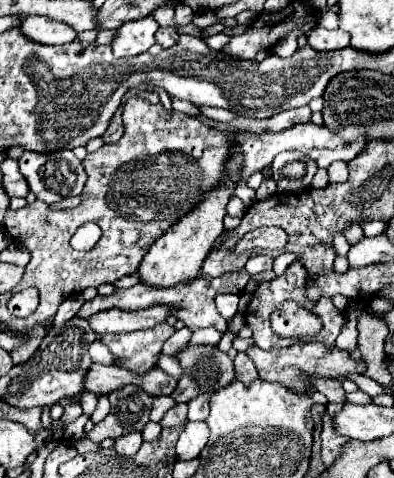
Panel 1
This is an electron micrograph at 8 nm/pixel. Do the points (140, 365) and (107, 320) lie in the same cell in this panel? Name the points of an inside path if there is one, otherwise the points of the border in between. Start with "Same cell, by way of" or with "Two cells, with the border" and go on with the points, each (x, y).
Two cells, with the border (103, 336), (110, 333), (125, 333), (132, 332), (135, 330), (144, 330), (156, 326), (158, 325), (158, 323), (170, 321)

